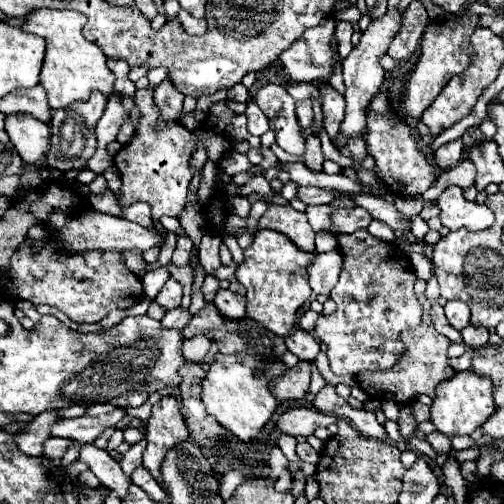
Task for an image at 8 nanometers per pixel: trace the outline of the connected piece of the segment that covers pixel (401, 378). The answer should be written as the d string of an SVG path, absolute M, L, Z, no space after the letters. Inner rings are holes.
M422 298L422 304L424 304L422 324L416 330L404 330L404 334L400 334L400 342L404 342L404 354L400 354L400 358L396 360L396 366L392 366L390 370L382 370L382 372L360 372L356 376L358 386L370 398L390 398L396 404L408 404L420 394L426 394L426 396L434 398L436 386L442 380L448 380L448 378L454 376L452 368L448 366L450 340L434 330L432 318L430 318L430 304L424 298ZM440 362L444 362L444 364L440 364ZM374 388L384 390L384 394L382 392L378 394Z

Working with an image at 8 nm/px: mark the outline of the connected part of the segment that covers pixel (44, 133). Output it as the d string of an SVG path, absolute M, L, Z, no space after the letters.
M8 114L6 134L26 164L36 164L44 158L50 142L50 126L30 114Z

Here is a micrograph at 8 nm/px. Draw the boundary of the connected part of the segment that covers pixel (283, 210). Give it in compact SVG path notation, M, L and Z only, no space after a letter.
M270 206L268 212L260 218L260 228L272 228L286 234L300 250L314 252L314 232L308 224L304 212L296 212L292 206Z

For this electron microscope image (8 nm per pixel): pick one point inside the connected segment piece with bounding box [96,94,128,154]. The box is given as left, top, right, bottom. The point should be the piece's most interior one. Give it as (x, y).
(114, 113)

